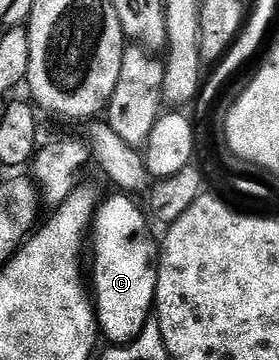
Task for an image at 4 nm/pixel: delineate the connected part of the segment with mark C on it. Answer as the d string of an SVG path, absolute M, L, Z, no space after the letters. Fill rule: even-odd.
M115 192L115 195L111 199L104 201L102 205L98 207L97 215L93 223L93 242L95 238L95 286L93 282L93 301L95 303L95 309L97 311L97 317L99 319L99 328L104 339L108 338L108 343L111 344L131 344L134 343L134 338L142 332L147 326L147 318L152 317L153 307L155 305L155 281L159 275L159 268L157 265L157 238L151 235L151 230L147 227L147 222L149 223L149 218L146 213L141 209L139 211L139 206L134 202L134 197L128 196L123 192Z

